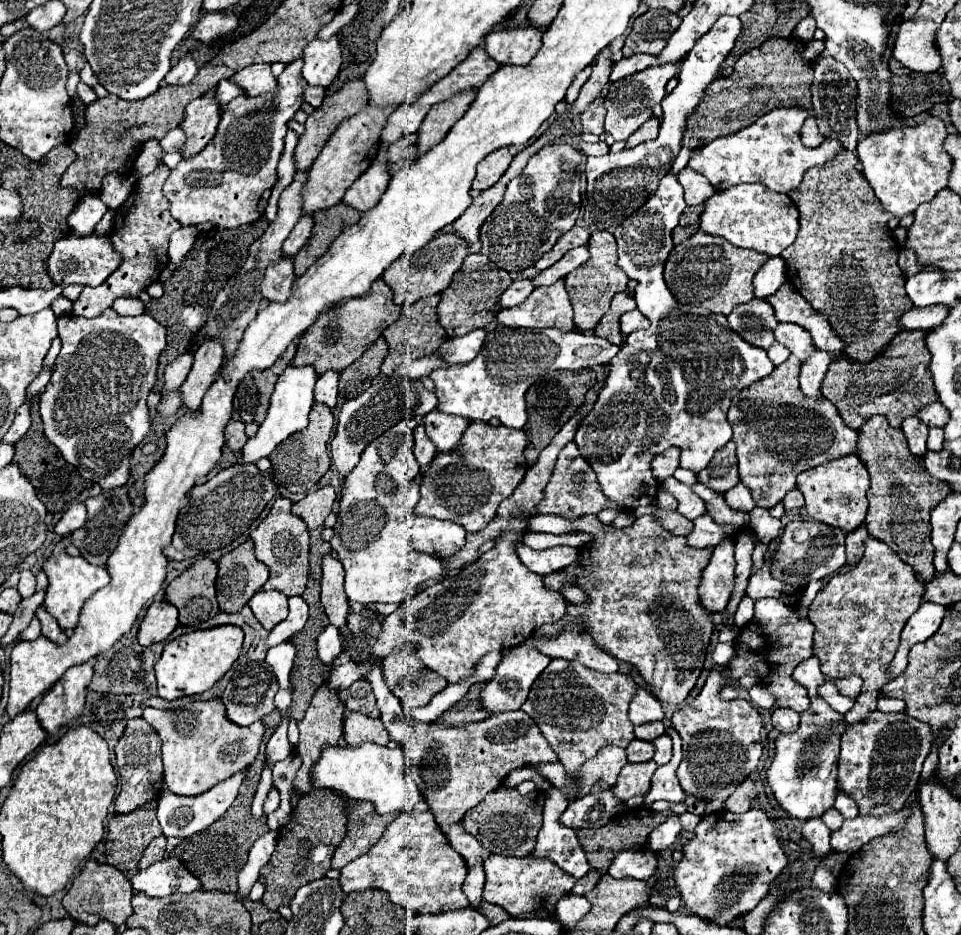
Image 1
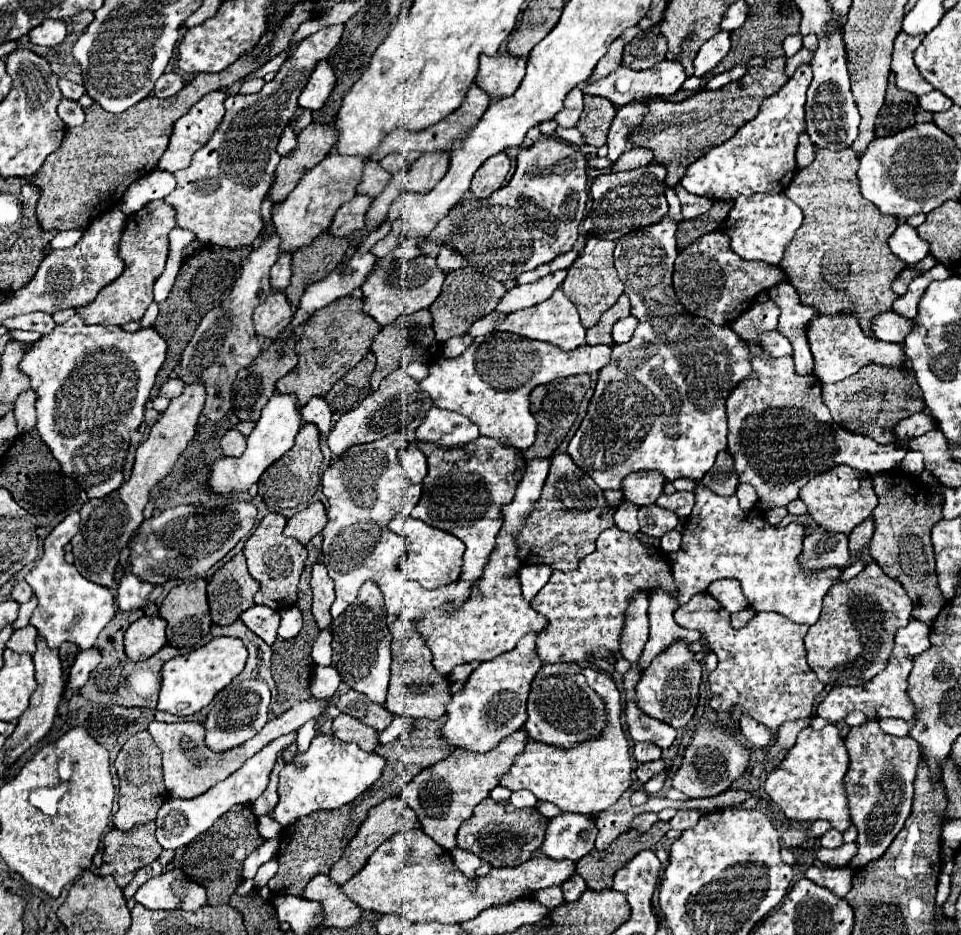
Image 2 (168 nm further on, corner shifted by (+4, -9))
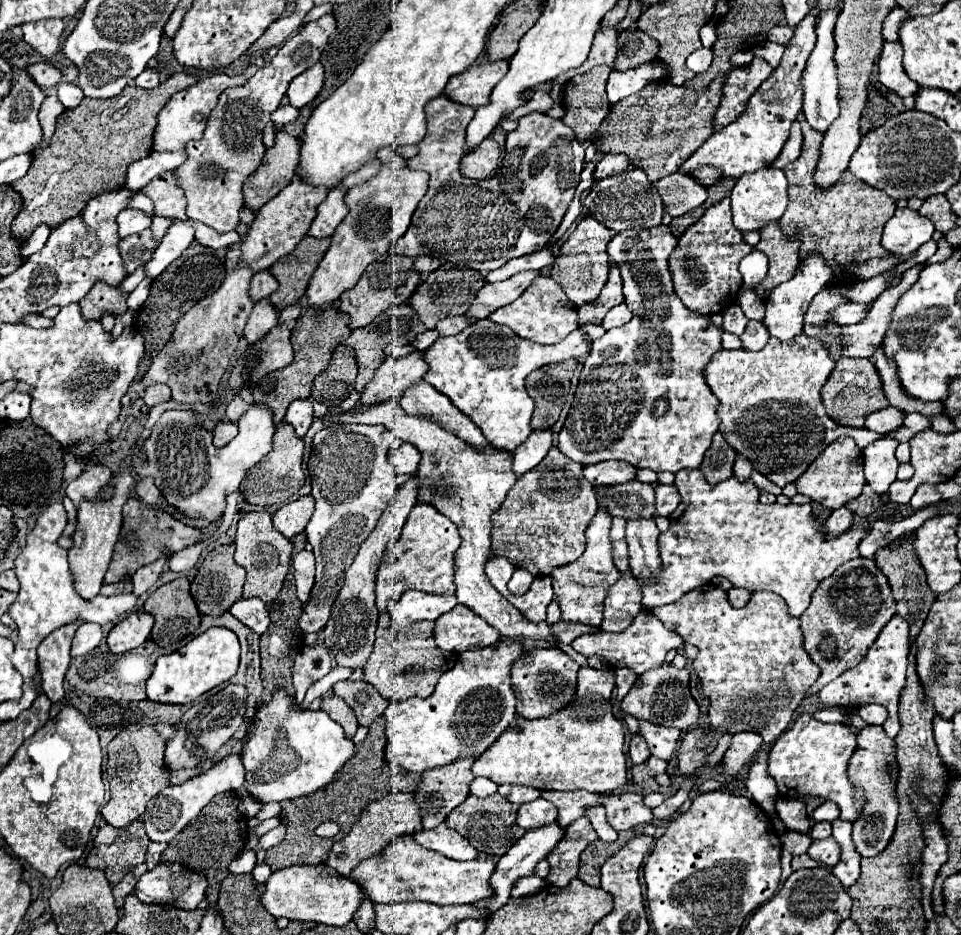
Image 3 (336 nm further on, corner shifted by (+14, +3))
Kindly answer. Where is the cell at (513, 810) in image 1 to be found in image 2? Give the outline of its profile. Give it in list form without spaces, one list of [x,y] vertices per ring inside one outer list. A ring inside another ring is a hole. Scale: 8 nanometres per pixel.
[[[486,798],[476,806],[472,818],[464,822],[458,830],[458,846],[492,864],[494,868],[502,866],[518,866],[532,858],[536,850],[540,850],[544,842],[546,824],[542,822],[542,814],[536,808],[514,808],[512,804],[500,808],[492,798]]]

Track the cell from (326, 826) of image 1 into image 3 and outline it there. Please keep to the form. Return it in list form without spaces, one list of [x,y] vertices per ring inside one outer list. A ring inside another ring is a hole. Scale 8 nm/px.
[[[380,716],[368,730],[368,736],[364,742],[356,744],[356,754],[354,758],[350,758],[350,762],[346,762],[346,766],[342,766],[342,770],[338,772],[336,780],[326,786],[324,790],[318,790],[316,794],[310,794],[306,798],[294,798],[294,800],[286,800],[282,802],[282,810],[280,810],[280,822],[288,828],[286,838],[268,848],[266,852],[266,864],[272,870],[280,870],[292,864],[324,864],[328,860],[328,852],[332,848],[334,842],[338,842],[340,838],[344,838],[352,826],[358,822],[362,810],[376,800],[382,800],[390,790],[406,790],[406,792],[414,792],[418,788],[418,774],[396,774],[390,770],[390,766],[384,760],[384,750],[386,750],[386,718]],[[322,822],[336,822],[340,826],[340,838],[318,838],[314,834],[314,830],[322,824]]]

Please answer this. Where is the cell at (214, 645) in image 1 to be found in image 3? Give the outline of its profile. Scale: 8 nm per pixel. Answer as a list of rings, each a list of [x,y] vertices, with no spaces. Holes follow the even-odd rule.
[[[210,628],[174,654],[158,658],[154,672],[146,682],[146,696],[148,700],[162,704],[190,704],[214,686],[228,682],[236,674],[238,662],[240,644],[236,634],[228,628]]]

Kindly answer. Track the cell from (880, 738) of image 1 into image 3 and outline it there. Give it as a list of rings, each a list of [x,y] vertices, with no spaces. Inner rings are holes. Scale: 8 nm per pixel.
[[[868,726],[858,732],[858,750],[854,752],[850,766],[848,766],[850,780],[866,790],[868,804],[862,812],[862,818],[854,822],[852,842],[860,856],[876,856],[884,852],[888,846],[894,828],[896,828],[896,816],[898,816],[898,800],[892,796],[896,790],[896,778],[898,778],[898,766],[894,758],[894,740],[886,736],[882,726]]]

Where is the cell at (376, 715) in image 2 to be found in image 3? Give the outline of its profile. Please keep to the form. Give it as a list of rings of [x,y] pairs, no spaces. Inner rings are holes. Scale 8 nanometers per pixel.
[[[338,682],[334,686],[334,694],[346,700],[346,704],[354,710],[360,726],[370,726],[390,704],[368,682]]]

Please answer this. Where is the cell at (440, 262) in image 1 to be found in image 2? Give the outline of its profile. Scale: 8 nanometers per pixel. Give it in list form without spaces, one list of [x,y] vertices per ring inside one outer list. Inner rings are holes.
[[[422,254],[406,262],[386,258],[378,264],[378,268],[370,274],[370,278],[362,286],[364,312],[368,312],[380,326],[388,326],[400,316],[414,314],[422,308],[430,308],[432,302],[440,296],[444,278],[446,272],[436,266],[436,258],[432,256]]]

